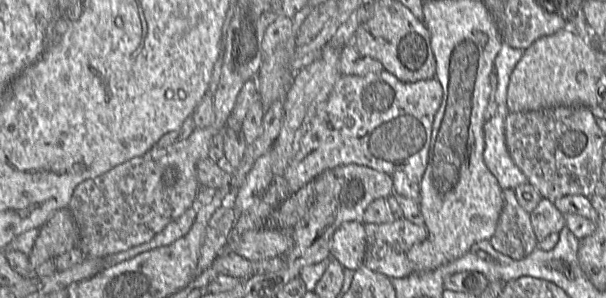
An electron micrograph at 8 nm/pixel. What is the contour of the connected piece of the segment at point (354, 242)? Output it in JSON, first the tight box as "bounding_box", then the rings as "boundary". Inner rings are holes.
{"bounding_box":[330,223,366,270],"boundary":[[[343,223],[333,234],[330,257],[337,259],[345,269],[357,270],[364,265],[366,232],[364,223]]]}

